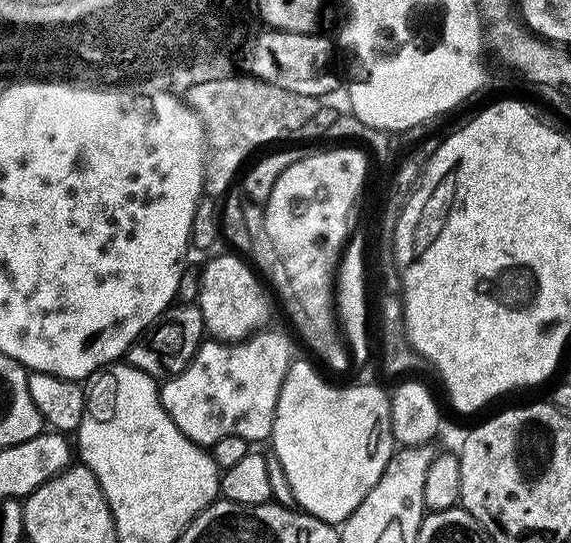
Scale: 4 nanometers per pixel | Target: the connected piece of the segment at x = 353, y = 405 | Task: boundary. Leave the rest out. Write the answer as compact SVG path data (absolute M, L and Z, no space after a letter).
M302 359L293 360L288 367L288 373L284 377L284 382L278 395L276 404L276 418L270 422L272 429L271 452L276 454L280 461L280 467L289 481L289 487L292 488L292 500L303 512L310 514L311 517L317 517L319 521L329 523L342 523L362 503L362 499L378 483L382 471L388 466L388 461L392 458L394 452L394 438L392 435L392 403L389 394L381 389L348 389L348 393L336 393L336 389L324 389L316 377L312 377L312 369L308 369L308 363Z

